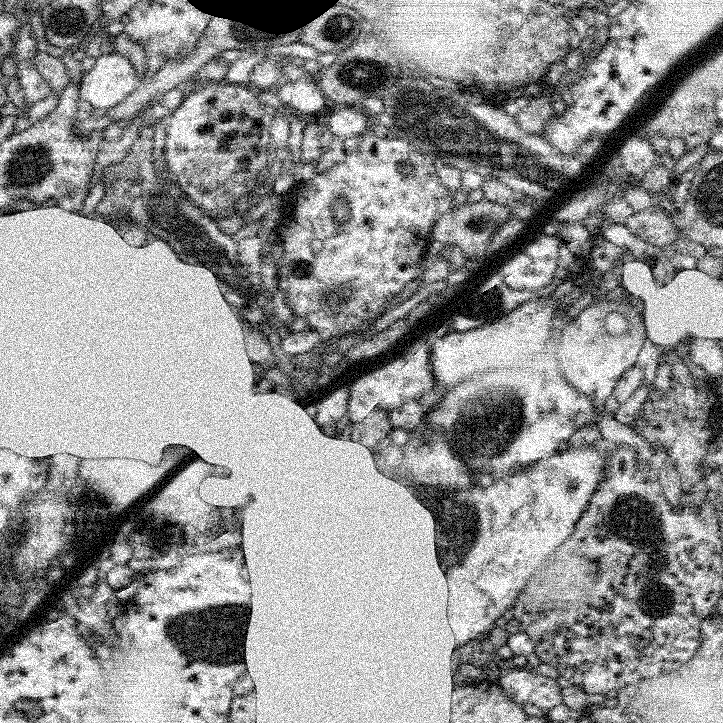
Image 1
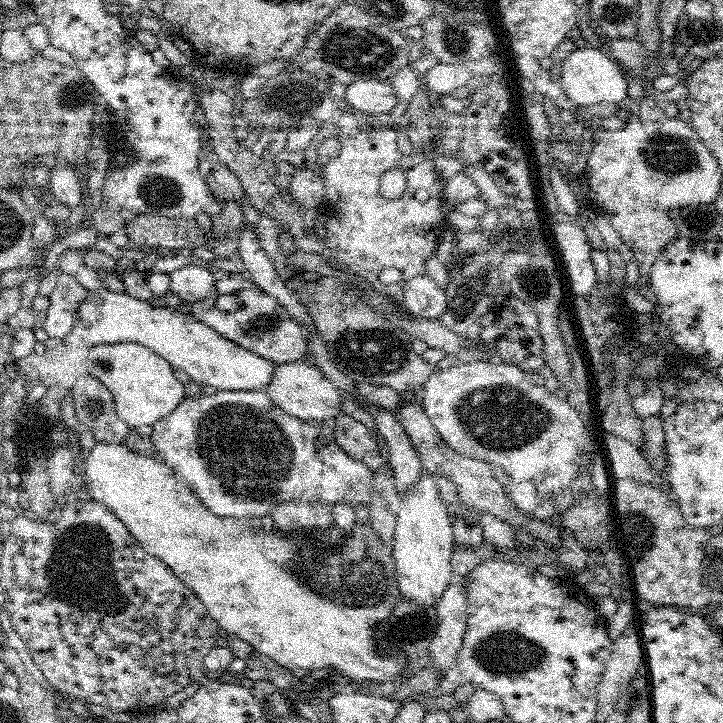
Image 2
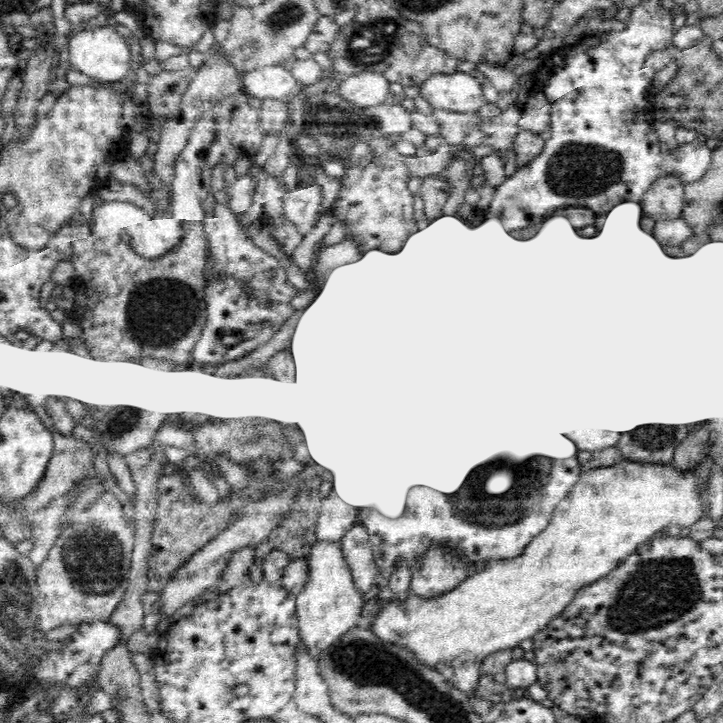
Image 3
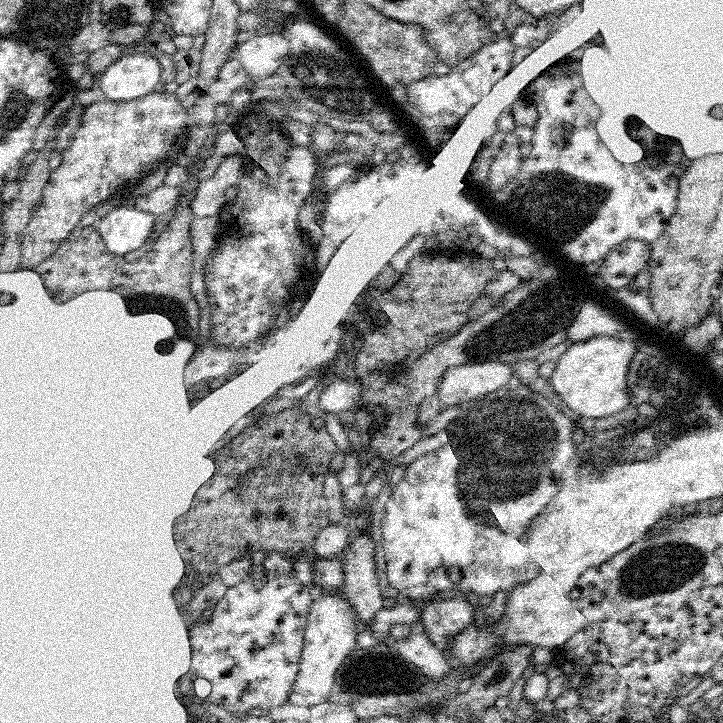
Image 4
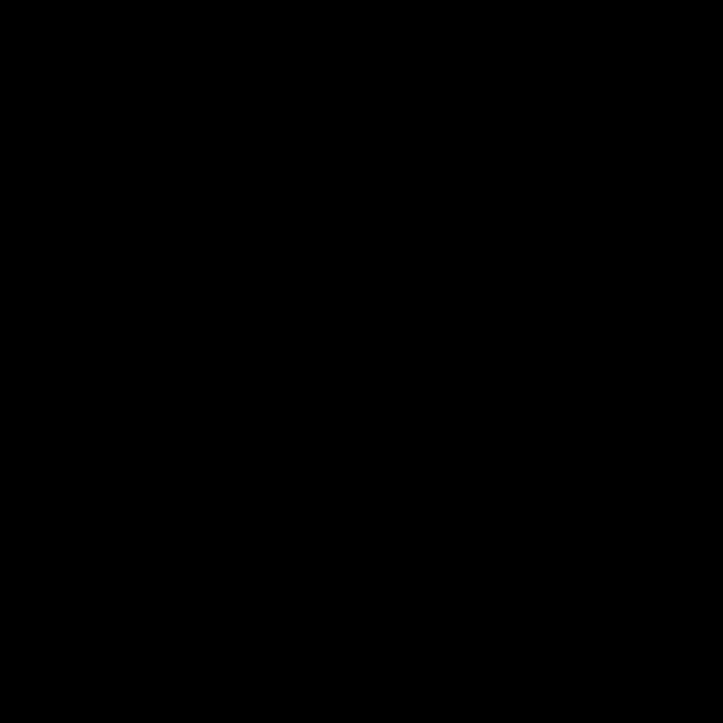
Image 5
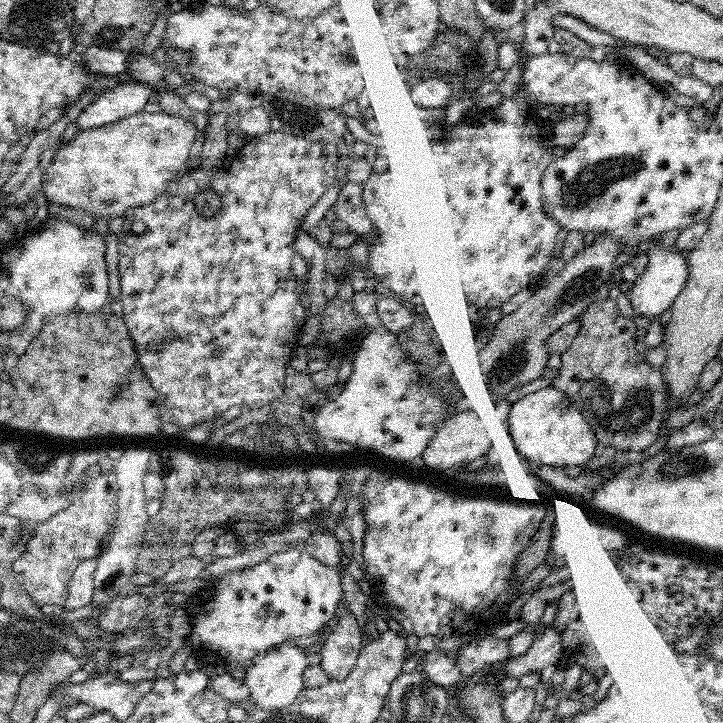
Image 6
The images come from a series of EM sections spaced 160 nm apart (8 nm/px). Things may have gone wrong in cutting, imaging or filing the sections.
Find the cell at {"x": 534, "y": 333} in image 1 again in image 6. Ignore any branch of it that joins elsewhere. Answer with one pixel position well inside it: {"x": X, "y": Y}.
{"x": 666, "y": 276}

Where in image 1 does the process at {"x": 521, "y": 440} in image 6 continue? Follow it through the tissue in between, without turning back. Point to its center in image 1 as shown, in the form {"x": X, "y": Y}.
{"x": 596, "y": 350}

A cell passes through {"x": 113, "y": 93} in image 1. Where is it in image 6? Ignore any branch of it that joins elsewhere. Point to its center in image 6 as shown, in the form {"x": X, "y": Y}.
{"x": 127, "y": 99}

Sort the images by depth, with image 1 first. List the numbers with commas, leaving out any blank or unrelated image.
1, 2, 3, 4, 6

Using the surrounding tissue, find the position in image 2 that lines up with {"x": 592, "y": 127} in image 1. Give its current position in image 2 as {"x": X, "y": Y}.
{"x": 141, "y": 96}

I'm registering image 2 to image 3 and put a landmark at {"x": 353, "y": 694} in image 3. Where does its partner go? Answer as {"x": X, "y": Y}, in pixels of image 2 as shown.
{"x": 394, "y": 677}

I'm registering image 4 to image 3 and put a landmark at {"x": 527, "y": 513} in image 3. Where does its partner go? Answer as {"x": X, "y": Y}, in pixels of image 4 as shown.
{"x": 527, "y": 480}

